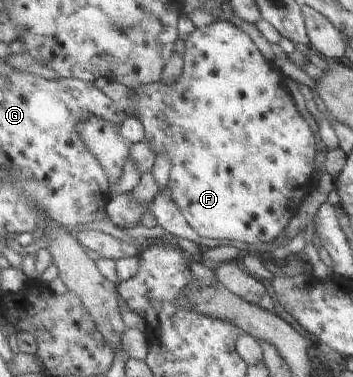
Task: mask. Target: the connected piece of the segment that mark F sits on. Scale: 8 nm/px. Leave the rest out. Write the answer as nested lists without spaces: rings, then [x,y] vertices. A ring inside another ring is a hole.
[[[215,19],[202,28],[195,28],[192,35],[186,37],[185,49],[184,73],[176,83],[165,84],[159,81],[133,88],[133,115],[145,130],[145,137],[142,140],[150,145],[155,155],[167,155],[170,159],[171,171],[167,186],[170,188],[171,198],[197,235],[218,239],[220,242],[228,239],[228,241],[240,241],[250,245],[276,241],[286,231],[290,219],[296,215],[298,207],[312,190],[314,161],[316,161],[316,139],[313,133],[315,126],[306,123],[306,119],[298,112],[298,107],[284,83],[284,75],[273,66],[272,62],[264,59],[264,55],[254,45],[254,41],[242,31],[242,28],[226,20]]]

